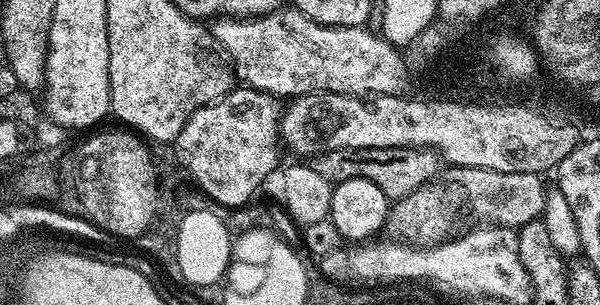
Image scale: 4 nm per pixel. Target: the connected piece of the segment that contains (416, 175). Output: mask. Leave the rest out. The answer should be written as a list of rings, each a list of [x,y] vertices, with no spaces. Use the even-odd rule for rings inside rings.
[[[410,146],[331,151],[315,157],[312,165],[316,172],[320,172],[320,176],[324,176],[324,180],[332,184],[357,178],[372,180],[372,184],[376,184],[376,188],[380,188],[388,200],[397,200],[407,198],[421,186],[434,182],[440,174],[438,162],[440,154],[437,150]]]

